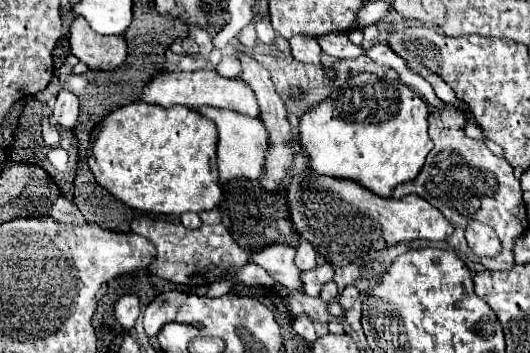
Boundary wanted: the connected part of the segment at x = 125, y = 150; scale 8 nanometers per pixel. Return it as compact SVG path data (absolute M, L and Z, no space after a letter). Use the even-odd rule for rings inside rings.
M135 102L111 112L93 132L89 140L89 168L105 190L113 194L125 206L155 214L185 214L185 212L205 212L217 208L223 200L223 188L219 184L217 174L217 130L211 120L201 116L199 112L185 106L153 106L145 102Z

